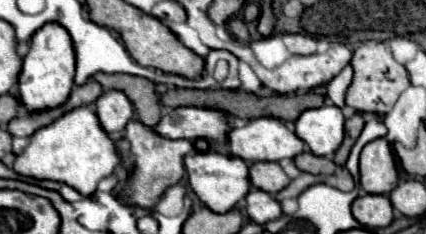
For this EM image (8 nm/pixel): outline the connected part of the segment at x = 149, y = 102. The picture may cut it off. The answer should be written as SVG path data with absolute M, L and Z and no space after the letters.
M95 74L93 78L103 86L103 90L121 90L131 100L139 122L149 128L159 122L159 94L155 92L153 82L131 74Z

